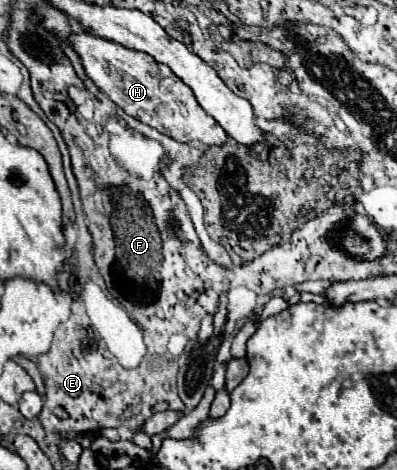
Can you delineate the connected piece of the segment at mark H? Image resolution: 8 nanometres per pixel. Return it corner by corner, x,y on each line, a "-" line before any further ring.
88,32
70,34
68,40
74,52
80,56
88,78
92,78
92,82
104,90
110,100
118,104
126,114
178,142
200,142
204,146
226,142
226,132
202,110
190,86
186,86
168,66
154,62
150,54
130,50
118,42
92,36

